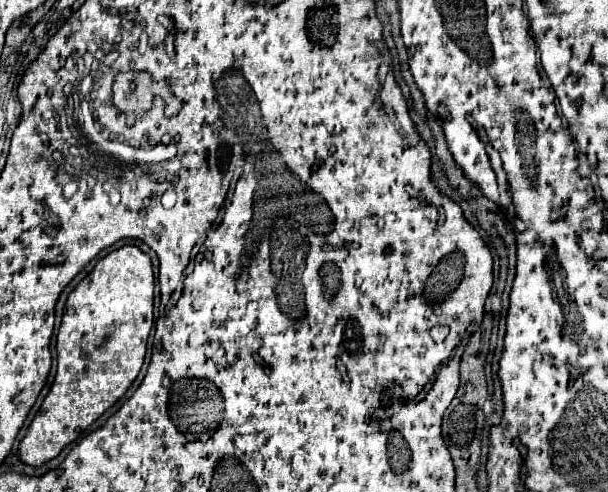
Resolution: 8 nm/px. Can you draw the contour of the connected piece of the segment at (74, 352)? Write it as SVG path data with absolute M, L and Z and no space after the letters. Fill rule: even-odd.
M123 245L115 251L111 251L109 255L105 255L103 259L97 261L97 265L93 267L93 271L69 293L67 297L67 303L65 303L65 309L71 309L73 315L63 315L63 321L61 321L61 327L59 327L59 333L57 333L57 375L55 375L55 381L51 385L51 391L47 393L43 405L41 405L41 413L37 413L27 429L27 435L23 437L23 441L19 443L19 459L27 465L33 465L33 467L39 467L47 461L51 461L53 457L57 457L71 441L77 439L79 431L87 429L99 415L103 415L119 397L125 395L125 391L129 389L129 385L135 381L135 377L139 375L141 371L141 365L143 365L143 357L145 357L145 351L147 351L147 337L149 337L149 331L153 327L153 287L155 287L155 279L153 279L153 269L151 269L151 259L149 255L145 255L139 247L135 245Z

